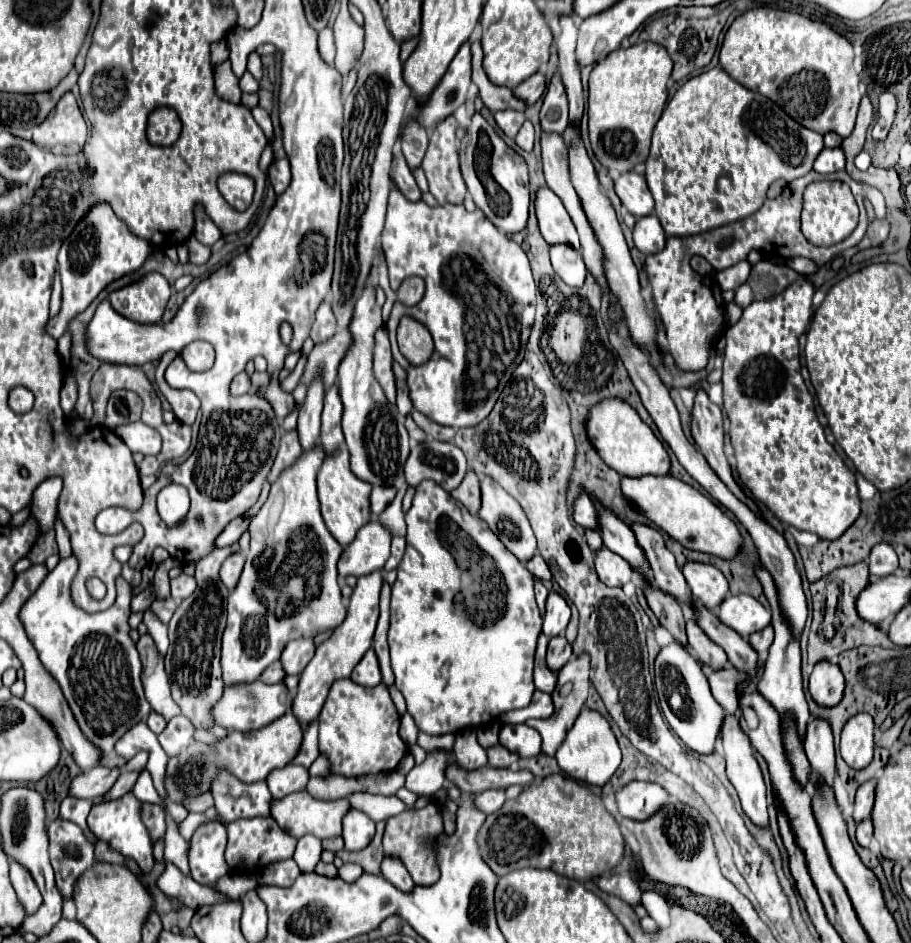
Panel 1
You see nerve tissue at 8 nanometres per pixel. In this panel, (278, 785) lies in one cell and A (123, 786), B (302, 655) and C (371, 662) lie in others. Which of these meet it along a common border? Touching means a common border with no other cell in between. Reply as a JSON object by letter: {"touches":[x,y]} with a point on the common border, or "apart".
{"A":"apart","B":"apart","C":"apart"}

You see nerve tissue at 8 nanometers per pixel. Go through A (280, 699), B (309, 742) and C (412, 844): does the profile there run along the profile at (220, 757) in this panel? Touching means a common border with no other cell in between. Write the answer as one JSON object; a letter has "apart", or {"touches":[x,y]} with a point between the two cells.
{"A":{"touches":[260,727]},"B":{"touches":[299,745]},"C":"apart"}

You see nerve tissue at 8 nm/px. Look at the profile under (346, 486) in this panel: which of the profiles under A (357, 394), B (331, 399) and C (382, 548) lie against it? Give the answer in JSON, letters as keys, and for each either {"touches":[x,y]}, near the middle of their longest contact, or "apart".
{"A":{"touches":[352,471]},"B":{"touches":[335,450]},"C":{"touches":[358,531]}}

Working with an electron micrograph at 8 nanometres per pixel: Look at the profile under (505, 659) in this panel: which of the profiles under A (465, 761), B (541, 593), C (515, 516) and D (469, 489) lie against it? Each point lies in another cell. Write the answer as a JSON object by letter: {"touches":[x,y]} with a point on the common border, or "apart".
{"A":{"touches":[465,728]},"B":{"touches":[535,599]},"C":{"touches":[500,540]},"D":{"touches":[463,505]}}

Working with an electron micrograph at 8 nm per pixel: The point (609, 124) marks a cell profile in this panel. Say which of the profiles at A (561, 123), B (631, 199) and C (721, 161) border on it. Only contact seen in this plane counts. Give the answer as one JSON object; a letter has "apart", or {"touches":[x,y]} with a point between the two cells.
{"A":"apart","B":{"touches":[627,171]},"C":{"touches":[652,131]}}

